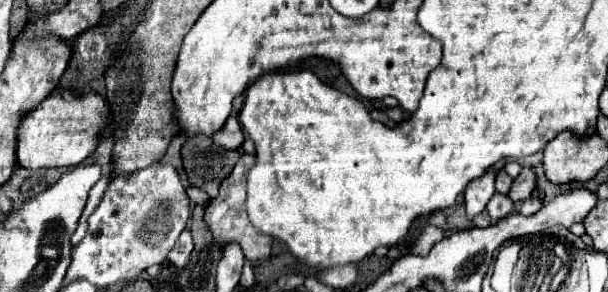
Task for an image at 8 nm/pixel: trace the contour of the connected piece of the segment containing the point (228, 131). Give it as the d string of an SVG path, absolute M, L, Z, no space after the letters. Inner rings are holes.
M237 96L235 98L235 104L233 104L233 112L231 112L231 116L227 118L227 122L225 122L225 126L215 134L215 144L219 144L219 146L223 146L223 148L227 148L227 150L237 150L237 148L241 148L241 144L243 144L243 140L245 140L245 136L243 136L243 128L241 128L241 124L239 124L239 110L241 110L241 104L243 104L243 96Z

